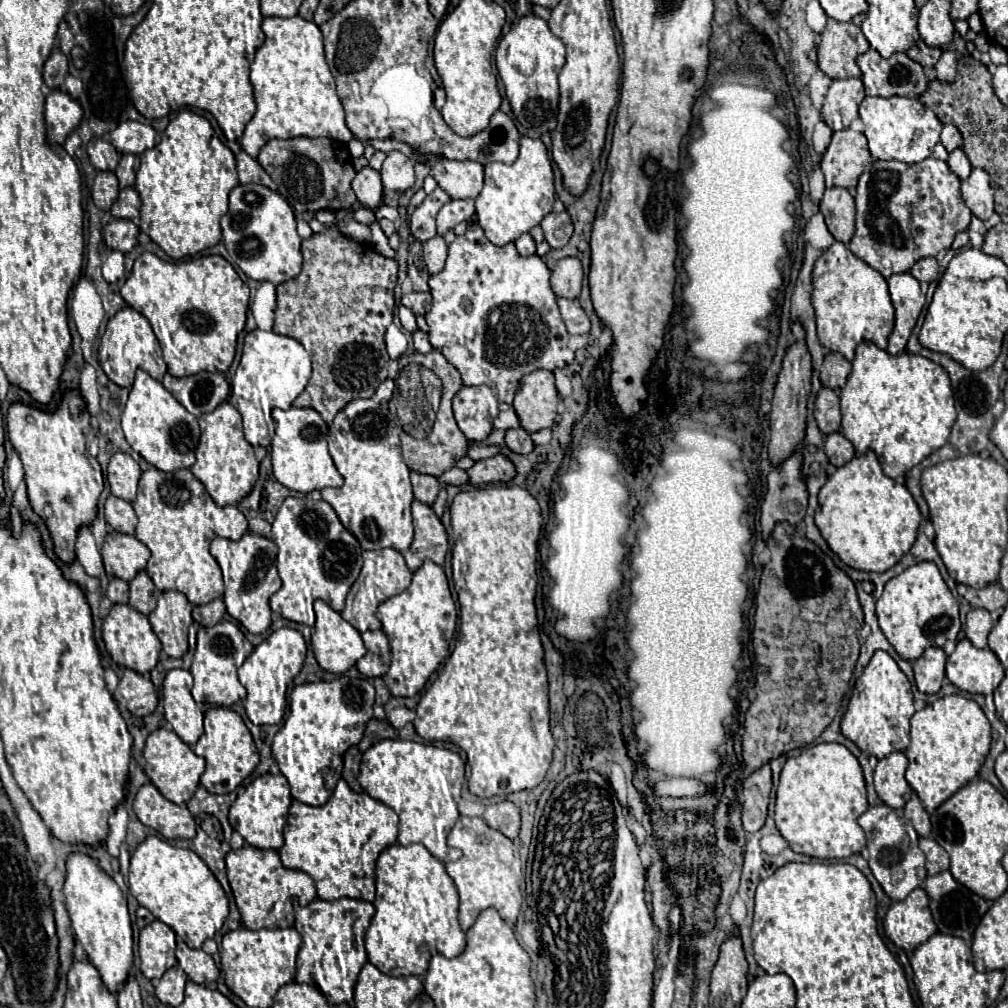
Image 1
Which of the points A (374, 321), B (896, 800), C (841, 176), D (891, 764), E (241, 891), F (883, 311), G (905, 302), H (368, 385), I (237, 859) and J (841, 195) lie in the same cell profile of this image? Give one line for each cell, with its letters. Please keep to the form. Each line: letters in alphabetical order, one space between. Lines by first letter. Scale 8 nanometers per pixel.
A H
B D
C
E I
F
G
J

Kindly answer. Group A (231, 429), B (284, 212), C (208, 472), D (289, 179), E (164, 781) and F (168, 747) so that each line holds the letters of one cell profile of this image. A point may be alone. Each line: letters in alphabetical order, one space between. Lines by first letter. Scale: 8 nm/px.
A C
B
D
E F

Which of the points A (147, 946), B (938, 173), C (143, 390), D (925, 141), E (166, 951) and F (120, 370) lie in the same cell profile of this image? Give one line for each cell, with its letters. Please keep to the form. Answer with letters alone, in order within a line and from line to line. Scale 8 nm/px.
A E
B
C
D
F

